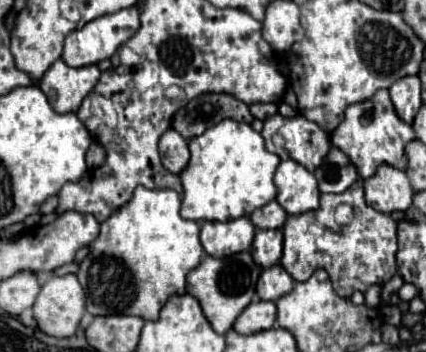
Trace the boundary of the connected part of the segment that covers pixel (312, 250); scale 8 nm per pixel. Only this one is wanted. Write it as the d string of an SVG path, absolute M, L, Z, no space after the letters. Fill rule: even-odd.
M358 180L344 196L338 196L338 204L340 202L354 208L354 218L350 224L338 226L336 230L320 226L314 212L288 216L284 224L284 256L280 264L298 282L308 280L314 270L324 268L336 294L350 298L356 290L364 292L370 284L384 284L396 274L396 222L388 214L376 212L364 202L362 180Z

